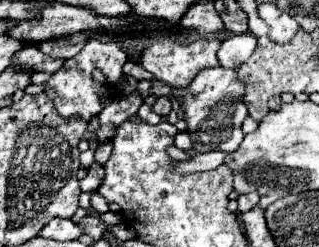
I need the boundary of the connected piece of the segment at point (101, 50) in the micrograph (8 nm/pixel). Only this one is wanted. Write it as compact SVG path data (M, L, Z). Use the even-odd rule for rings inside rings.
M92 38L84 44L84 48L74 58L68 58L64 62L64 66L46 82L46 86L48 86L46 94L52 98L60 116L68 118L68 116L80 114L80 118L90 120L94 114L100 114L100 110L104 108L104 104L98 98L98 90L102 86L110 86L110 88L116 86L118 78L122 76L122 66L126 64L126 60L128 60L128 56L120 50L120 46L116 42L104 44L104 42L98 42ZM92 70L102 70L106 74L106 80L104 82L92 80Z

